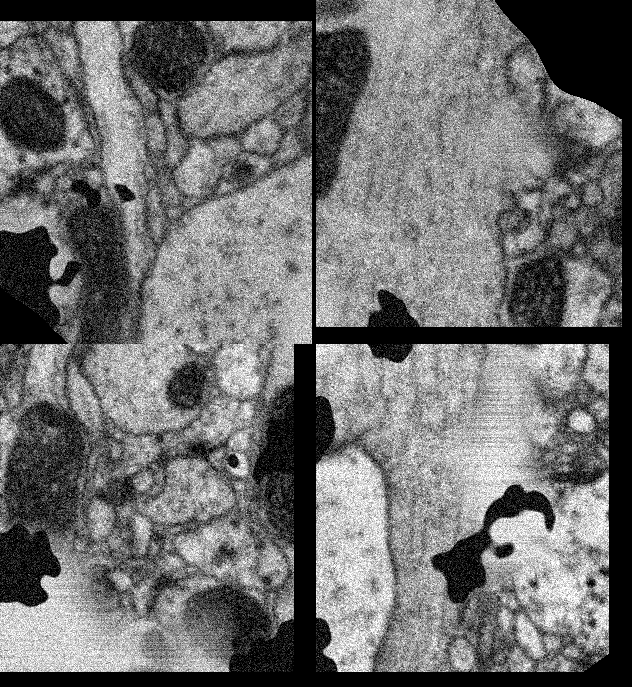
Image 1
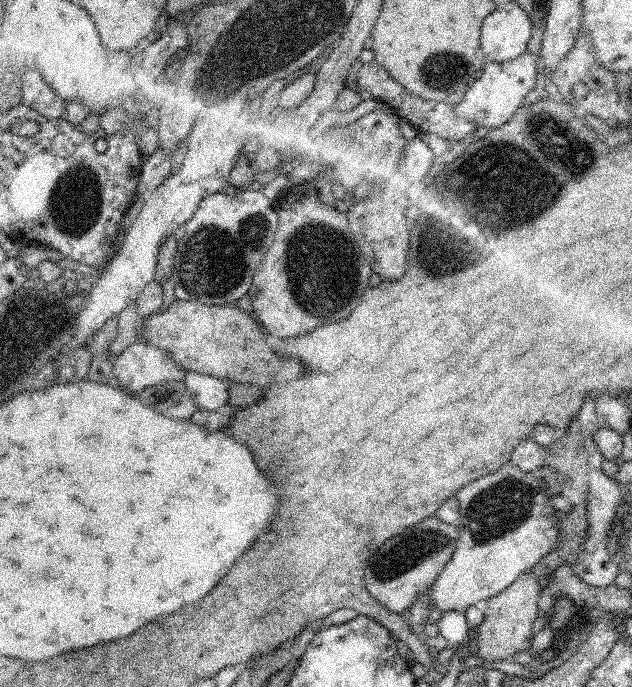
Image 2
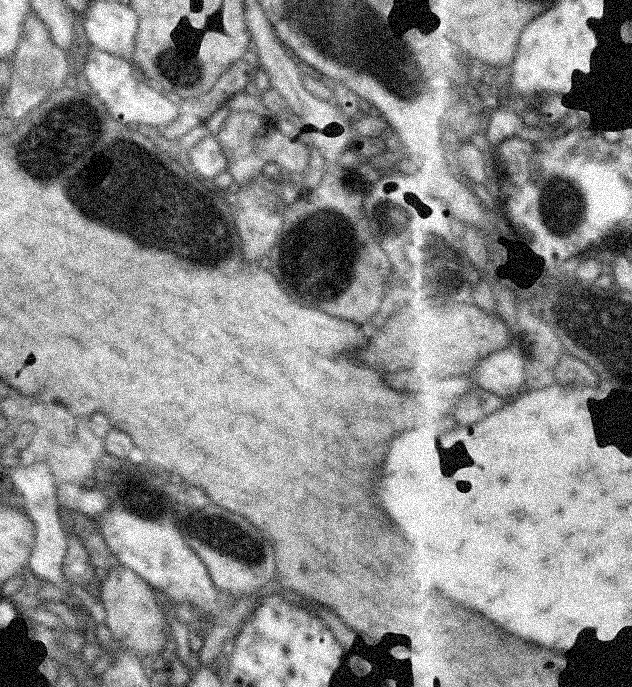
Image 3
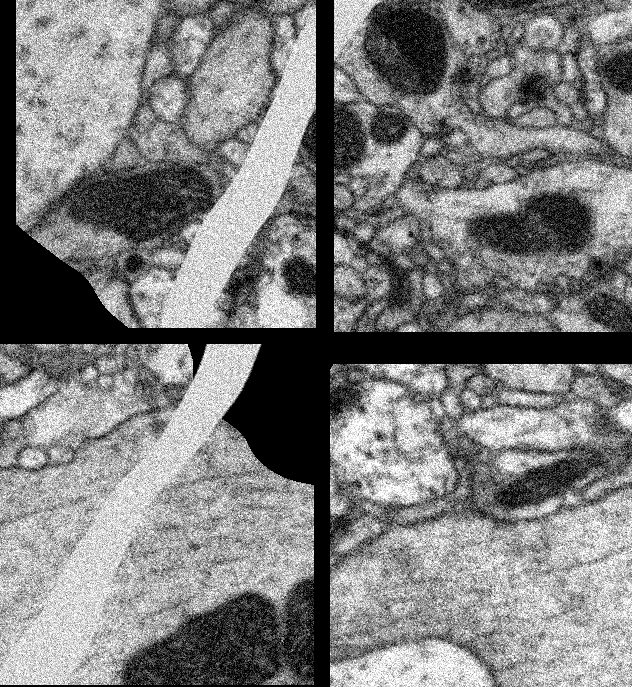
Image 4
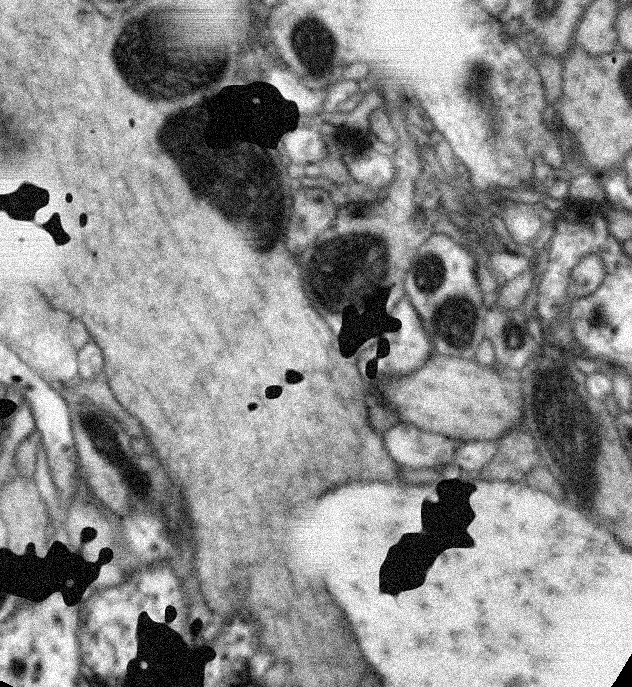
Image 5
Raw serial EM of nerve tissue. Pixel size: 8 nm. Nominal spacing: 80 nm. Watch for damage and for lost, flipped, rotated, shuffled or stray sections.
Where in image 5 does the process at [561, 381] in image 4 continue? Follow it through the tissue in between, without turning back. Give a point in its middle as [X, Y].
[25, 516]

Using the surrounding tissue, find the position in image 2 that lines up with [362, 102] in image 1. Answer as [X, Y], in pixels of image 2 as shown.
[508, 234]

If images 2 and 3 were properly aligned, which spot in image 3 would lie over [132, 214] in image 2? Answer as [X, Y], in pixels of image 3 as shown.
[511, 218]

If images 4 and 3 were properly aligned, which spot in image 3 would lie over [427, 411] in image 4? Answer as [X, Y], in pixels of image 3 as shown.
[230, 661]

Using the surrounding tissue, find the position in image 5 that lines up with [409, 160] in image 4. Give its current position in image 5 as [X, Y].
[456, 241]

